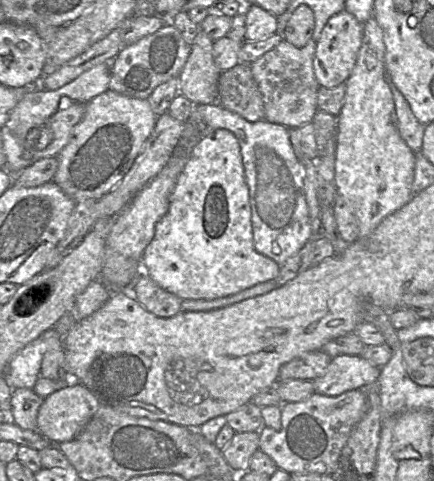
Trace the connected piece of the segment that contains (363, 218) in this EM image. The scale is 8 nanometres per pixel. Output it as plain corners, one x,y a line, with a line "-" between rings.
370,17
363,23
363,38
355,66
345,81
344,101
336,119
334,184
338,196
352,209
359,237
370,235
389,214
413,197
415,153
401,138
392,93
385,82
383,32

